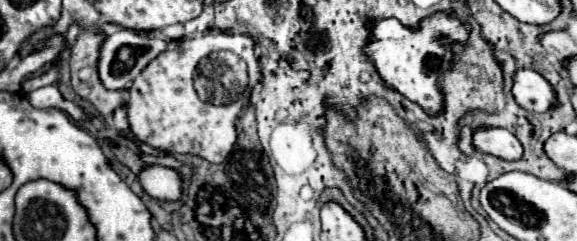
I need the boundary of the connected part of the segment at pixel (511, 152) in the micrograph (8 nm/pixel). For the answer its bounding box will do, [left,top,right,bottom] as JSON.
[474,128,522,160]

